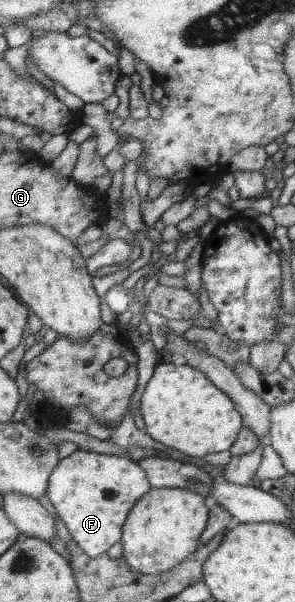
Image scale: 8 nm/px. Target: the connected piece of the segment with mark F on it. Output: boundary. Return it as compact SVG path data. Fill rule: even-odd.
M77 450L61 459L52 471L46 496L55 507L55 516L61 518L78 547L91 557L106 553L111 546L120 542L122 528L129 511L132 510L137 500L151 490L147 474L129 456Z

